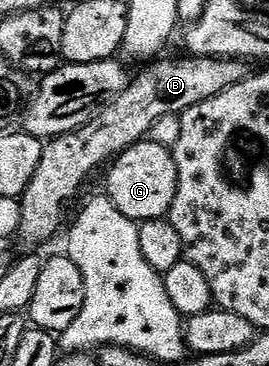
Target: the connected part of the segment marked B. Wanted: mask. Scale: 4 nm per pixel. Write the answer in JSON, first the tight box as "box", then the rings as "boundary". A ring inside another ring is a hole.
{"box":[20,54,253,244],"boundary":[[[190,54],[184,57],[184,60],[160,59],[155,62],[160,64],[145,69],[136,80],[134,77],[127,89],[113,103],[100,110],[88,124],[44,143],[41,166],[37,166],[33,182],[29,182],[21,197],[20,241],[43,244],[53,239],[59,231],[62,233],[63,219],[67,216],[66,204],[78,198],[87,179],[99,167],[102,169],[110,165],[124,150],[150,137],[151,128],[161,118],[179,116],[197,106],[197,102],[217,98],[217,94],[229,90],[229,86],[237,86],[237,82],[245,82],[253,74],[252,65],[246,60]]]}

